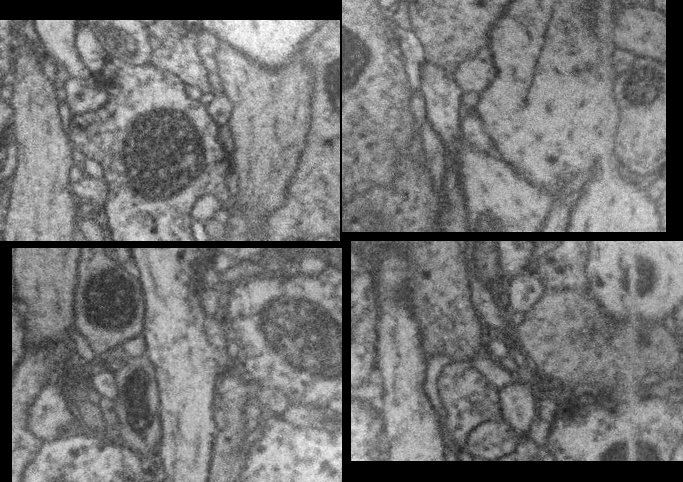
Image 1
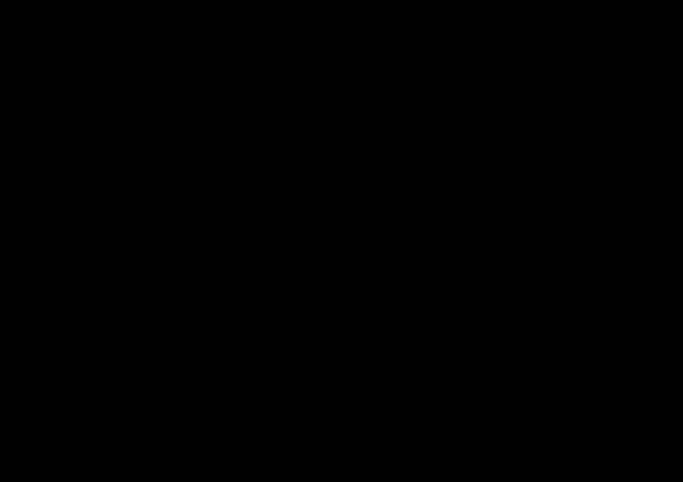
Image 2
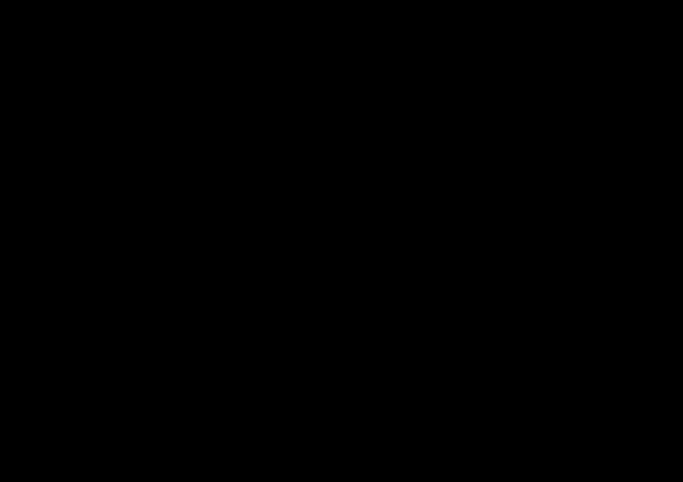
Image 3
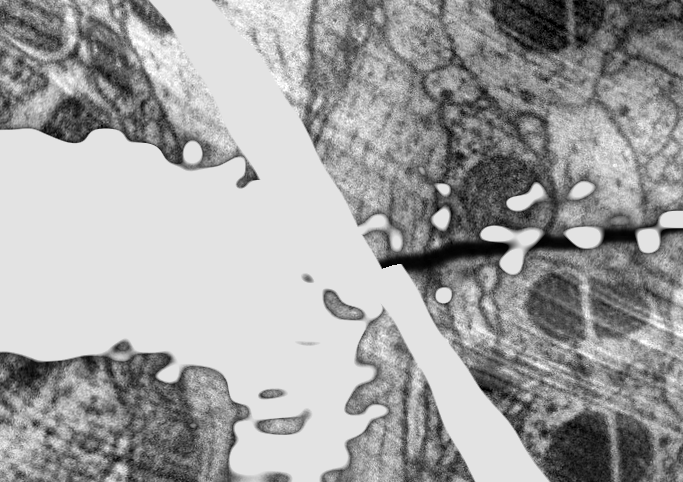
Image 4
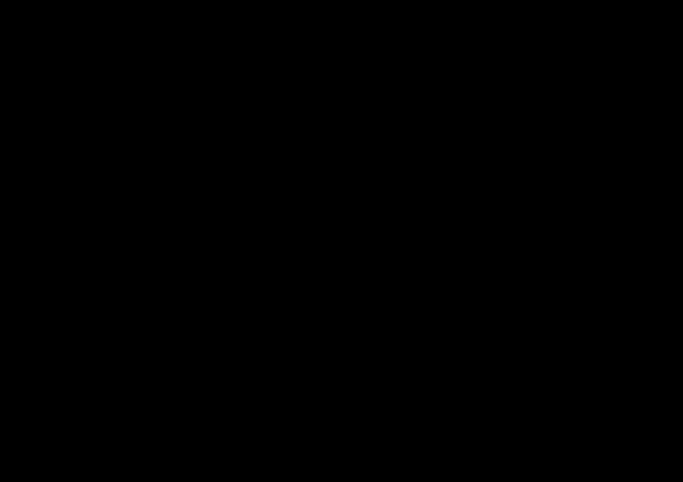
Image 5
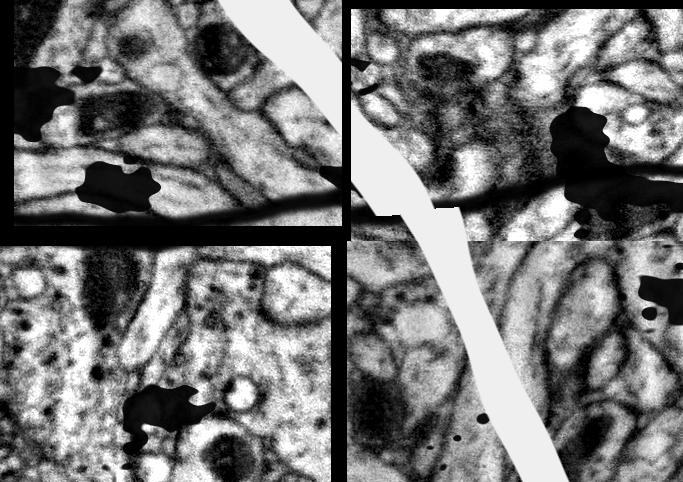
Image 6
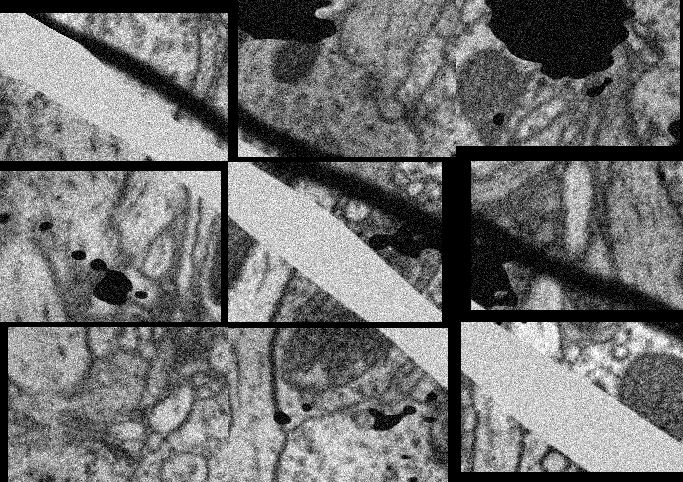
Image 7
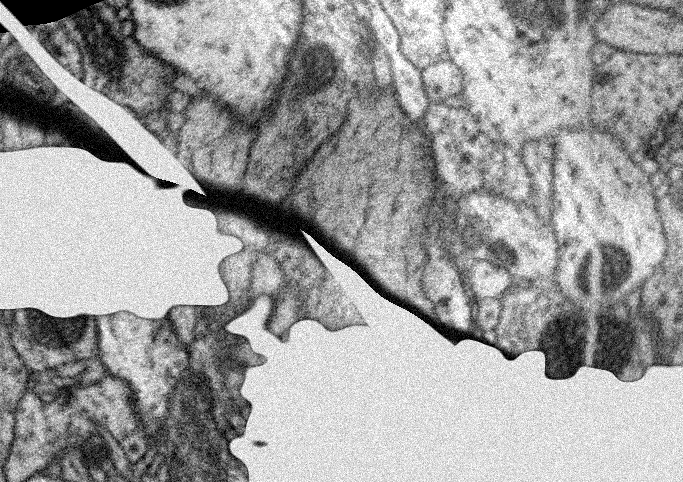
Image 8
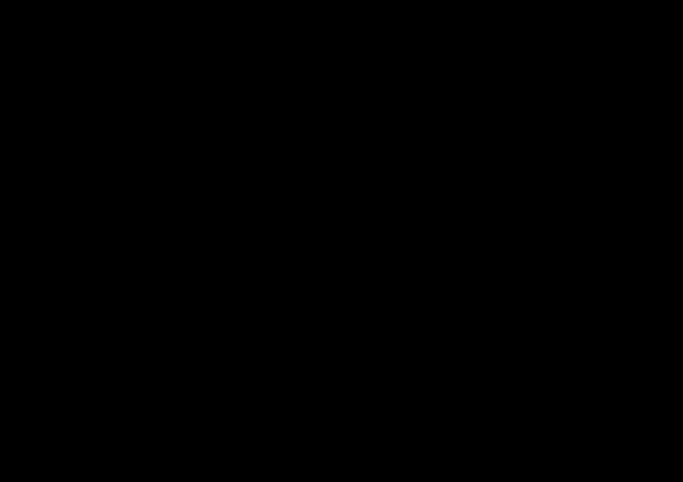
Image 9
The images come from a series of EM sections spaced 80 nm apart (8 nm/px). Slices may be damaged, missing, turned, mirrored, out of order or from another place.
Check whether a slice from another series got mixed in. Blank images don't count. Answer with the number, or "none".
6

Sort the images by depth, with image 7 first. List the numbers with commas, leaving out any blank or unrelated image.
7, 1, 8, 4

